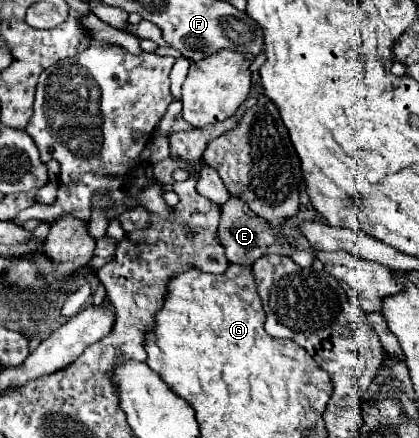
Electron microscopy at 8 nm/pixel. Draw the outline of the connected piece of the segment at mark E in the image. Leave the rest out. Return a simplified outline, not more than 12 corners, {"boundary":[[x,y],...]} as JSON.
{"boundary":[[242,199],[224,203],[218,235],[228,261],[252,267],[280,229]]}

